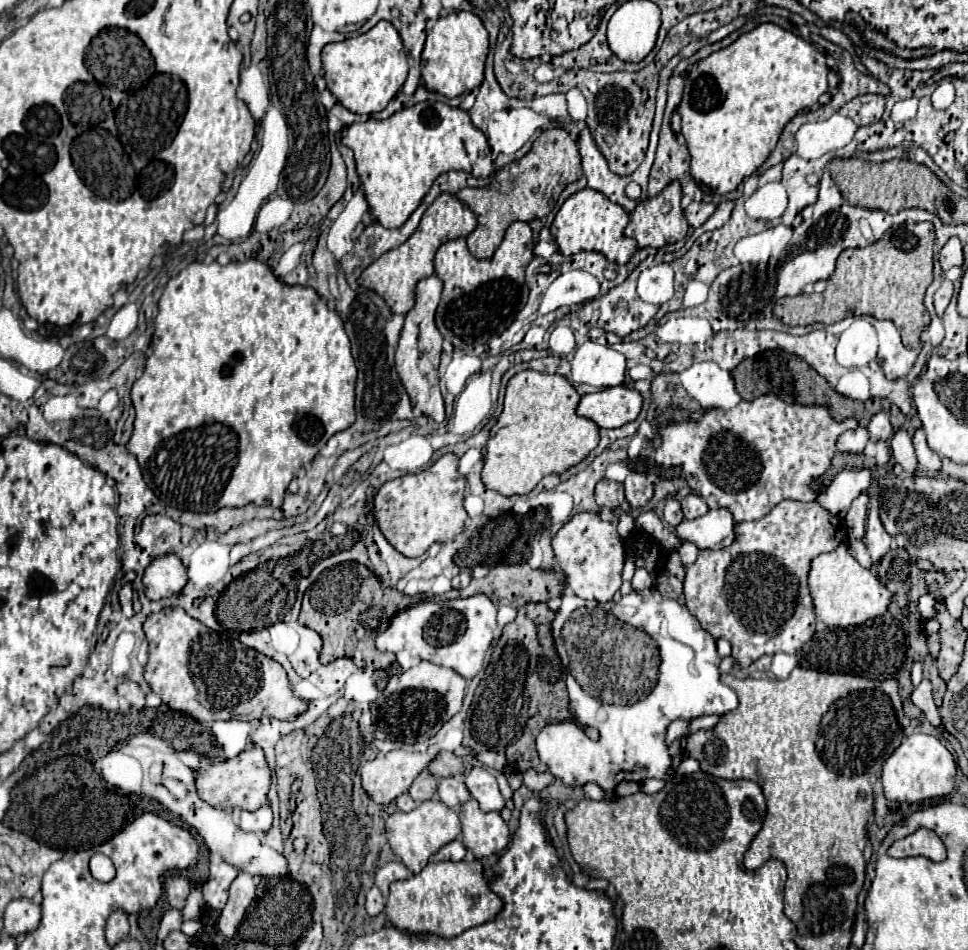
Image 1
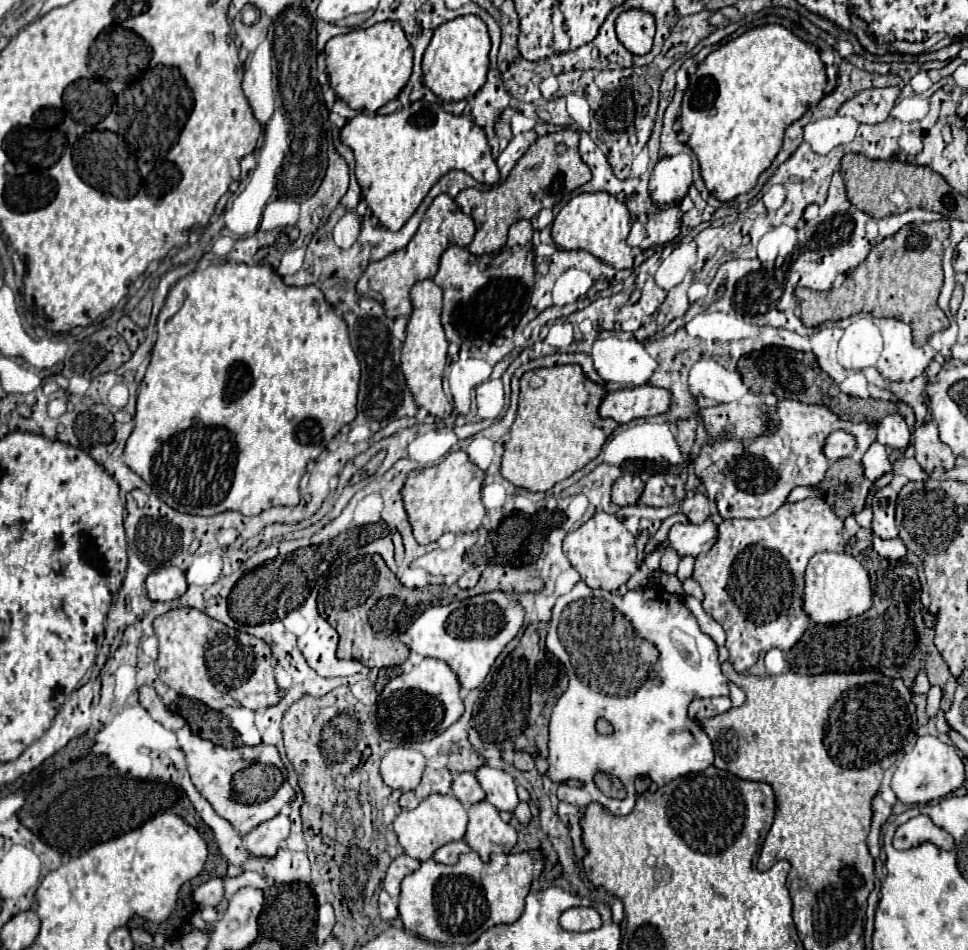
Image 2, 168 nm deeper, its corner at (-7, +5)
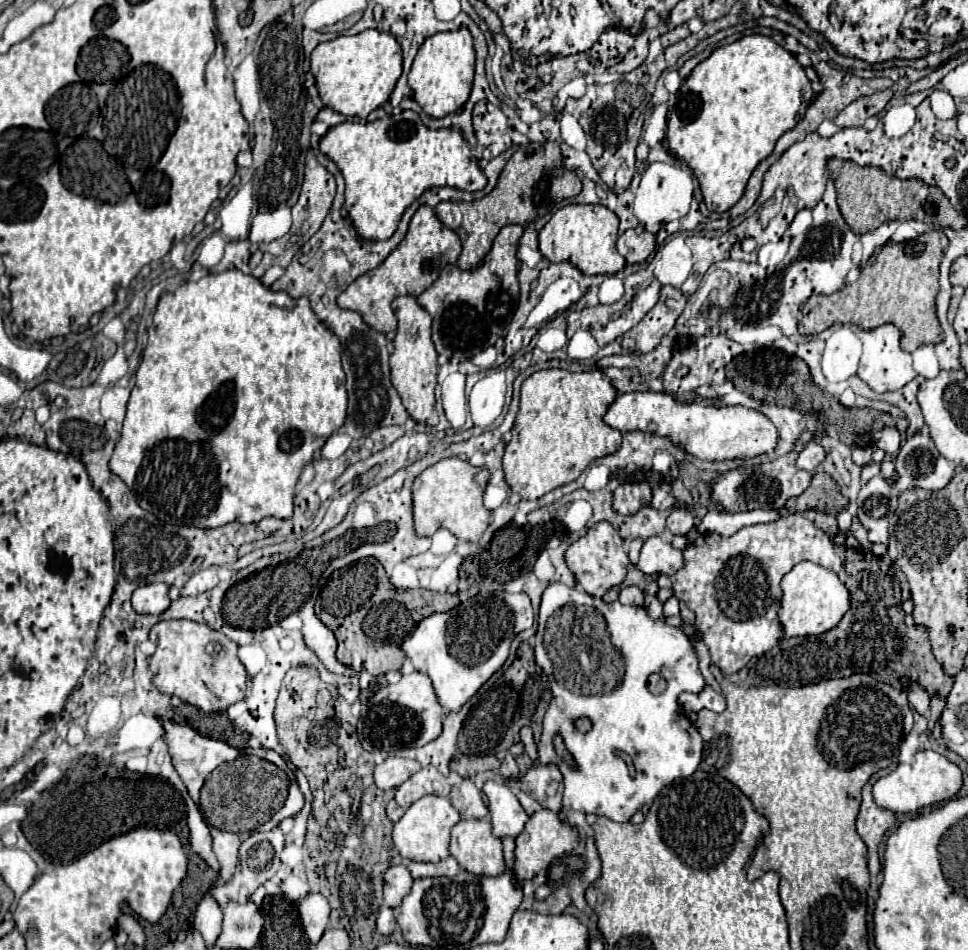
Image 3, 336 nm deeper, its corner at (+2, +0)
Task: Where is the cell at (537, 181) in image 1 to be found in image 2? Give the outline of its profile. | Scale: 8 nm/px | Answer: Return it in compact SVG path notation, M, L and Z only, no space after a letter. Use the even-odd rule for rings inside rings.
M563 128L561 132L541 136L535 140L535 144L529 146L523 158L519 158L511 174L503 184L499 184L499 188L495 186L491 190L461 190L455 196L455 202L465 214L469 214L471 210L471 218L477 226L477 234L471 246L467 246L467 250L475 256L499 252L507 242L507 230L511 224L515 224L521 218L531 220L539 210L553 208L575 188L587 184L591 180L591 170L581 160L577 144L579 136L571 128Z

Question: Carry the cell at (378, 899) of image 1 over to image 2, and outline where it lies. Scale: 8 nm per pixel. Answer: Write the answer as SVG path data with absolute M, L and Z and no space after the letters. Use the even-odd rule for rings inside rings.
M381 890L381 896L379 896L379 914L383 920L395 920L399 916L397 900L391 898L385 890Z

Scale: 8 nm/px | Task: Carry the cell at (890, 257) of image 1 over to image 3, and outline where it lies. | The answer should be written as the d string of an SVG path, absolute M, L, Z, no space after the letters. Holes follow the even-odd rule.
M926 231L912 241L884 245L876 261L862 269L856 283L842 287L832 295L812 295L798 323L800 335L812 335L828 329L834 323L854 323L860 329L874 329L884 323L894 323L902 333L902 349L914 351L924 343L940 343L942 327L936 319L934 299L940 289L938 265L948 239L944 231Z

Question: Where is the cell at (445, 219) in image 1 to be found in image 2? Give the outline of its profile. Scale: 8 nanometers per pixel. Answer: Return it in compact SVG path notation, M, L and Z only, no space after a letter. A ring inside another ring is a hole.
M439 194L433 200L433 204L429 206L419 230L415 232L415 238L411 238L411 242L403 250L397 250L397 252L389 254L387 258L369 264L369 268L363 272L363 276L357 282L357 294L377 300L391 320L395 320L399 316L409 318L411 310L413 310L411 300L409 300L411 286L419 280L433 278L437 274L441 254L449 246L467 248L471 244L473 236L475 236L473 218L463 214L449 194Z

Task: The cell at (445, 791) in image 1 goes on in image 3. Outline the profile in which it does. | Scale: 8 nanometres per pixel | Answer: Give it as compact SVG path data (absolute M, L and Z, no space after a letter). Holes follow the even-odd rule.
M462 779L458 785L454 785L450 793L450 801L460 811L460 815L466 819L484 817L488 813L482 801L482 793L478 791L472 779Z

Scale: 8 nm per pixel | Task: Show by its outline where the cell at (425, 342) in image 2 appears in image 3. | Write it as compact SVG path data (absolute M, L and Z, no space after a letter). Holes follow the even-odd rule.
M402 295L392 301L392 309L398 317L398 329L394 337L394 353L390 355L390 371L392 371L392 385L396 387L398 395L410 417L418 423L438 425L438 415L434 409L434 387L436 387L438 371L438 353L430 339L430 313L418 305L414 295Z

